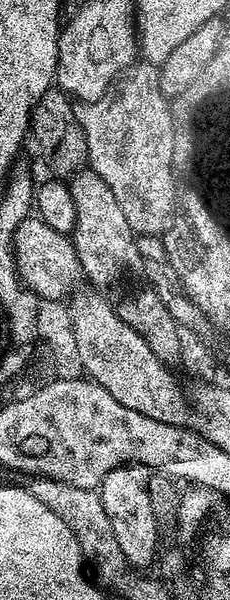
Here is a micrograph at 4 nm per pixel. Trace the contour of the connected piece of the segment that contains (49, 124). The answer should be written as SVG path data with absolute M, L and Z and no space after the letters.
M60 89L46 91L41 101L35 107L31 117L31 143L35 145L35 157L29 170L32 178L40 183L50 180L66 180L82 170L87 160L87 142L84 129L80 125L77 111L71 108L72 100L68 94Z

